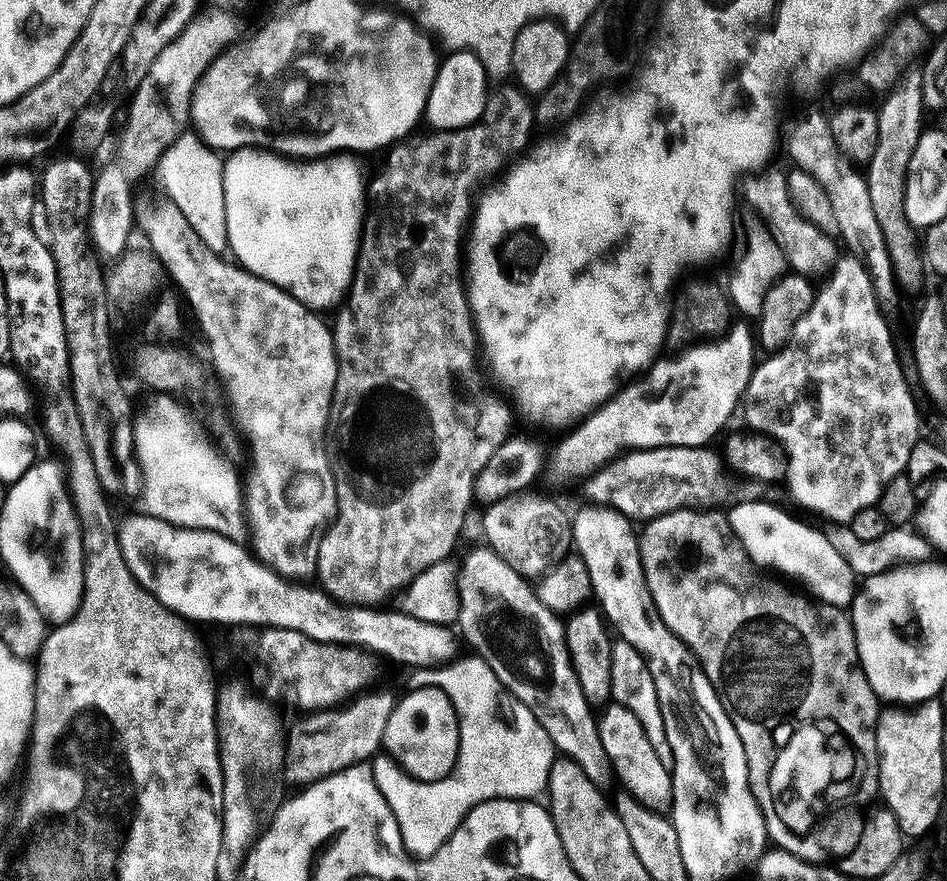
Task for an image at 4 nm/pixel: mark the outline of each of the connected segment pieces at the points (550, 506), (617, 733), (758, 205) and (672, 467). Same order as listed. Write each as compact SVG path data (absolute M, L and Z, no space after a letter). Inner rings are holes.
M513 494L489 503L480 520L480 528L484 531L483 543L507 566L522 577L538 578L569 555L574 544L572 521L569 513L564 513L554 501L528 495Z
M612 702L608 709L598 716L596 721L598 737L602 749L608 758L611 771L621 780L623 787L635 797L642 806L664 814L672 806L672 774L669 765L658 759L654 746L650 746L650 738L646 738L646 730L642 730L642 722L626 710L626 706Z
M760 170L748 176L750 178L744 184L745 202L753 208L751 211L763 221L769 234L780 244L787 267L793 273L813 274L812 272L820 271L823 273L833 263L834 257L837 255L837 241L829 233L814 227L796 209L788 189L787 175L783 171L781 173L768 171Z
M701 446L625 451L589 475L583 481L584 492L593 505L615 508L636 522L647 522L679 508L711 509L719 505L720 488L716 483L720 480L721 461L716 461L708 450Z

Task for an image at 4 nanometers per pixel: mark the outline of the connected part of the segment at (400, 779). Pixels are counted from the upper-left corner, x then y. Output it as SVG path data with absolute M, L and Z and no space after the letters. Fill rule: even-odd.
M477 654L461 655L443 666L419 669L419 683L441 688L457 712L458 730L463 731L460 763L452 779L428 787L414 784L411 776L388 754L371 761L372 777L392 807L404 849L413 857L427 858L454 834L466 814L486 796L498 800L536 798L547 789L554 747L538 719L518 700L505 694L498 678Z

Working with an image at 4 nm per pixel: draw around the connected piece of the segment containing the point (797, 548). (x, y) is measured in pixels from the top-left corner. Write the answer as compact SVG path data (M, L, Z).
M748 500L745 504L736 504L726 512L730 526L734 534L742 542L746 554L752 559L753 565L761 570L773 568L781 577L793 576L796 580L801 580L807 591L821 604L833 604L836 608L847 609L851 605L852 597L858 591L857 577L850 570L850 566L842 558L842 554L837 550L835 543L828 540L816 528L811 528L808 524L803 524L800 520L795 520L788 512L783 512L776 504L763 504L760 500Z

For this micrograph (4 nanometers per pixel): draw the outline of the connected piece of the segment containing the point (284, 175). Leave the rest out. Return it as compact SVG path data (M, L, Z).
M256 146L238 148L227 153L224 160L224 205L226 206L226 234L228 248L233 252L235 263L258 278L271 284L277 284L284 292L289 292L295 300L302 302L313 310L320 308L335 309L336 303L343 301L348 285L351 283L351 274L355 271L356 254L359 251L360 234L363 227L363 218L366 214L366 180L360 177L360 168L355 164L353 157L348 154L333 154L327 158L317 158L304 163L293 162L271 150L261 150Z

